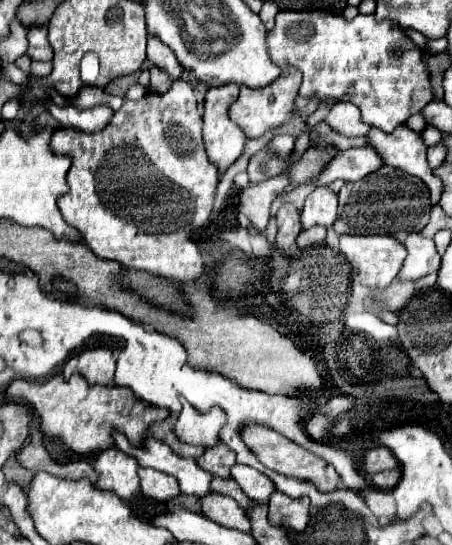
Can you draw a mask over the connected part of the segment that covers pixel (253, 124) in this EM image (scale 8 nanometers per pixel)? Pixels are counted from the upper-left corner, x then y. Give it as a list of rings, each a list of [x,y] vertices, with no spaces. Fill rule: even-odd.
[[[286,67],[282,71],[282,75],[266,87],[250,89],[250,87],[242,85],[238,99],[230,105],[230,119],[244,131],[244,135],[248,139],[260,139],[268,131],[298,117],[296,105],[294,105],[294,101],[298,97],[298,87],[300,87],[300,71],[296,71],[294,67]]]

